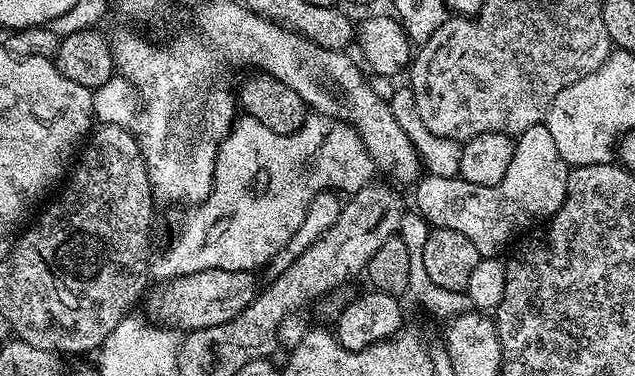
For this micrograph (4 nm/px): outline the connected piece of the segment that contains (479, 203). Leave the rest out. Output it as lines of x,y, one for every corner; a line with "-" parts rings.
539,124
517,135
512,164
508,164
500,184
481,186
457,176
431,174
417,183
414,206
431,227
452,228
452,232
468,236
483,256
498,256
517,234
554,217
566,199
570,172
556,140
552,140
552,132

